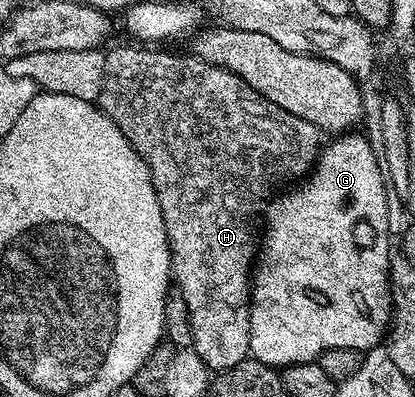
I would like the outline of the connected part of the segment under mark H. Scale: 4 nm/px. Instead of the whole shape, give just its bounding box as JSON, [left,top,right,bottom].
[99,44,323,371]

